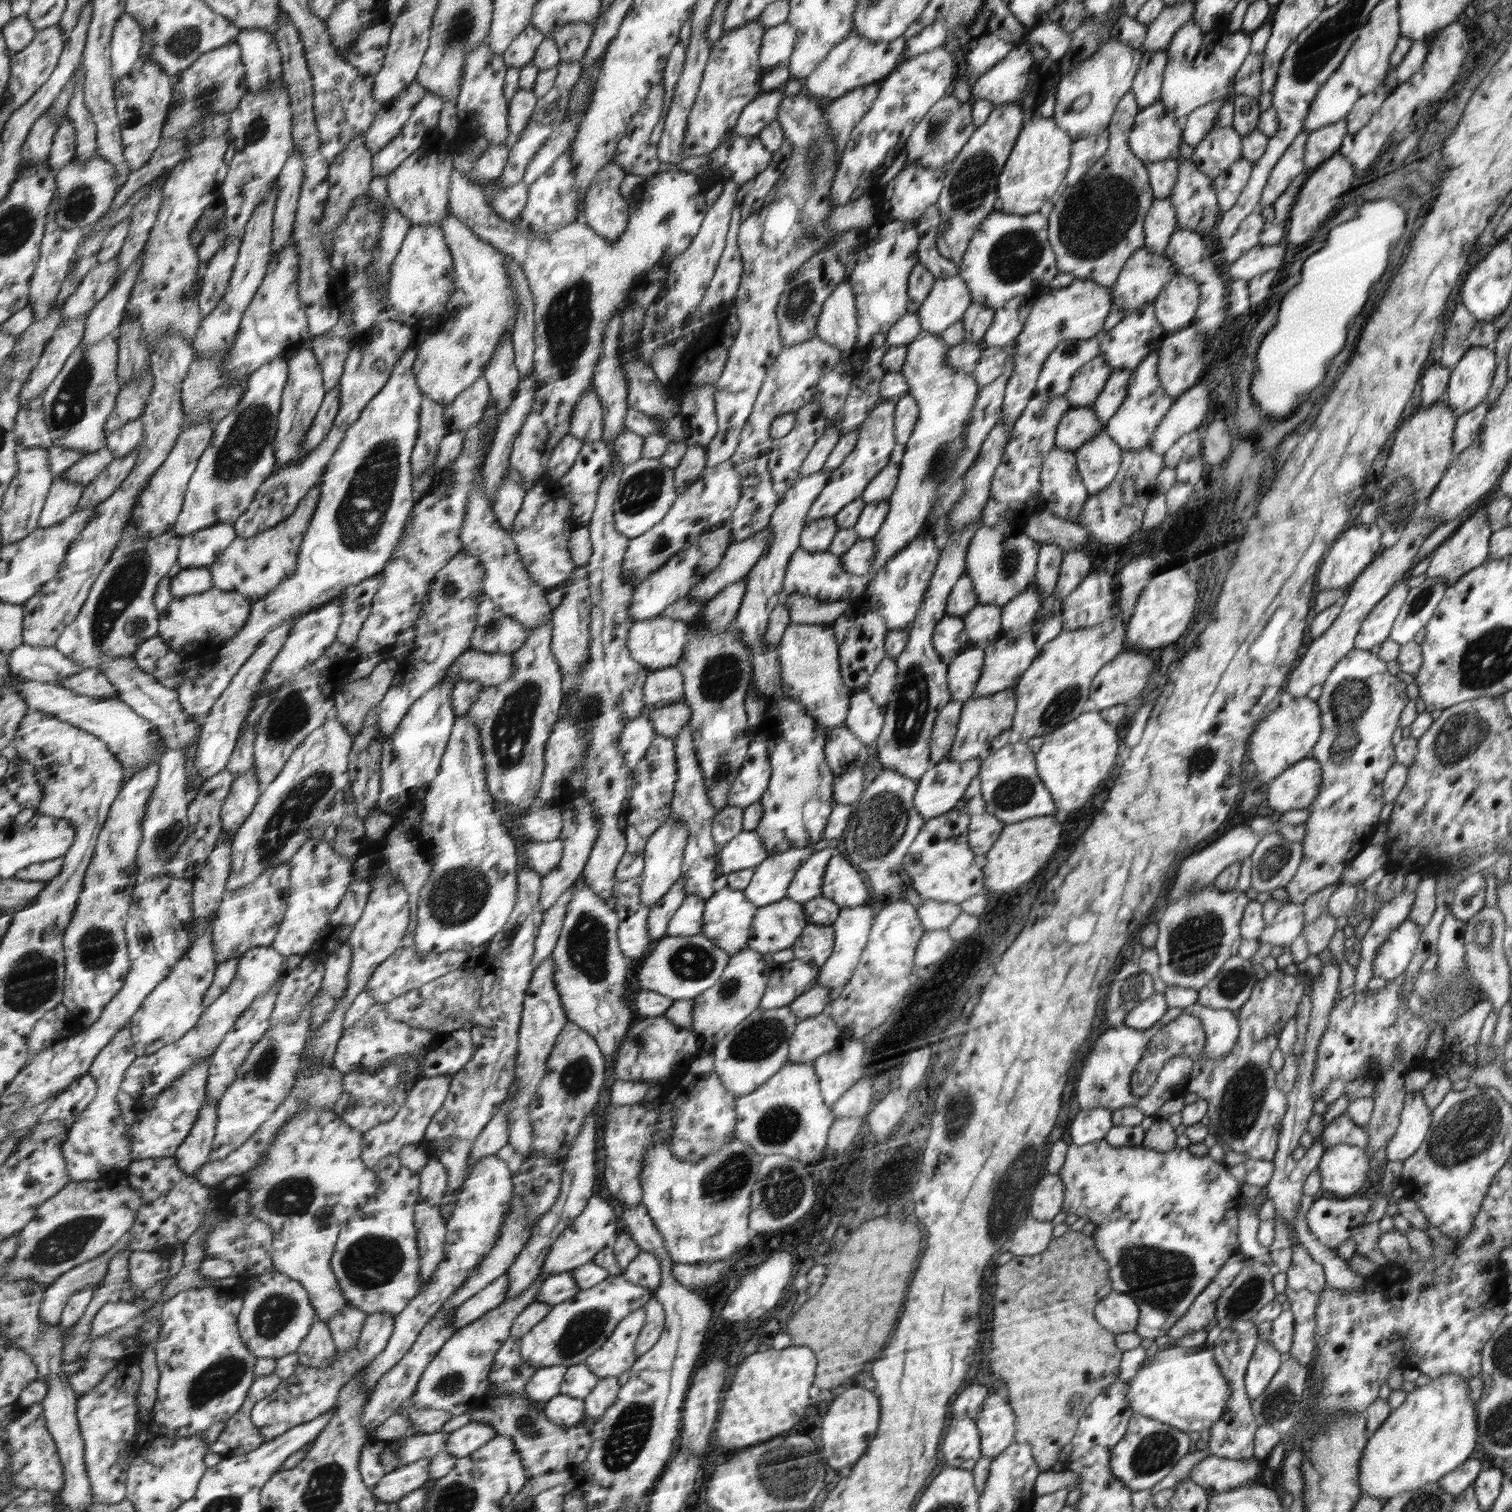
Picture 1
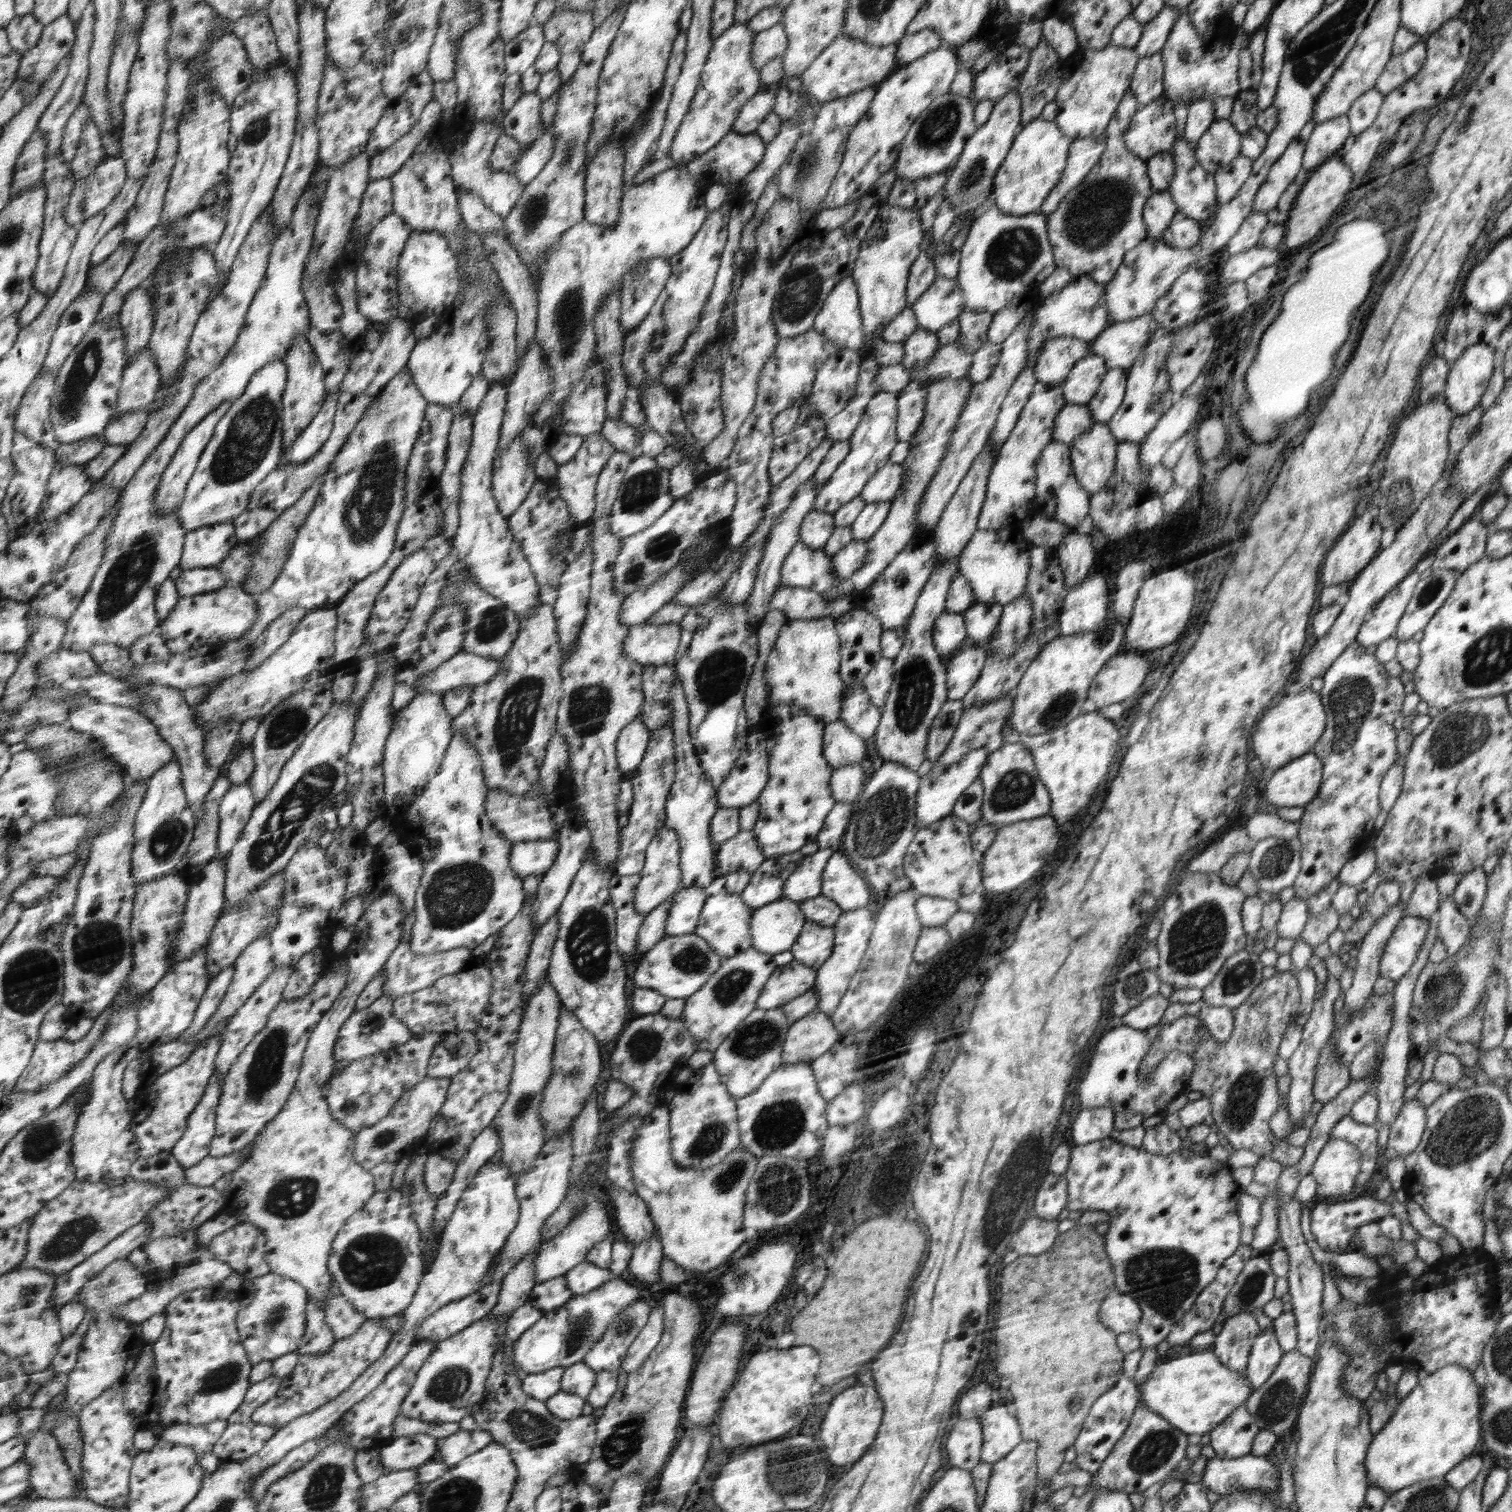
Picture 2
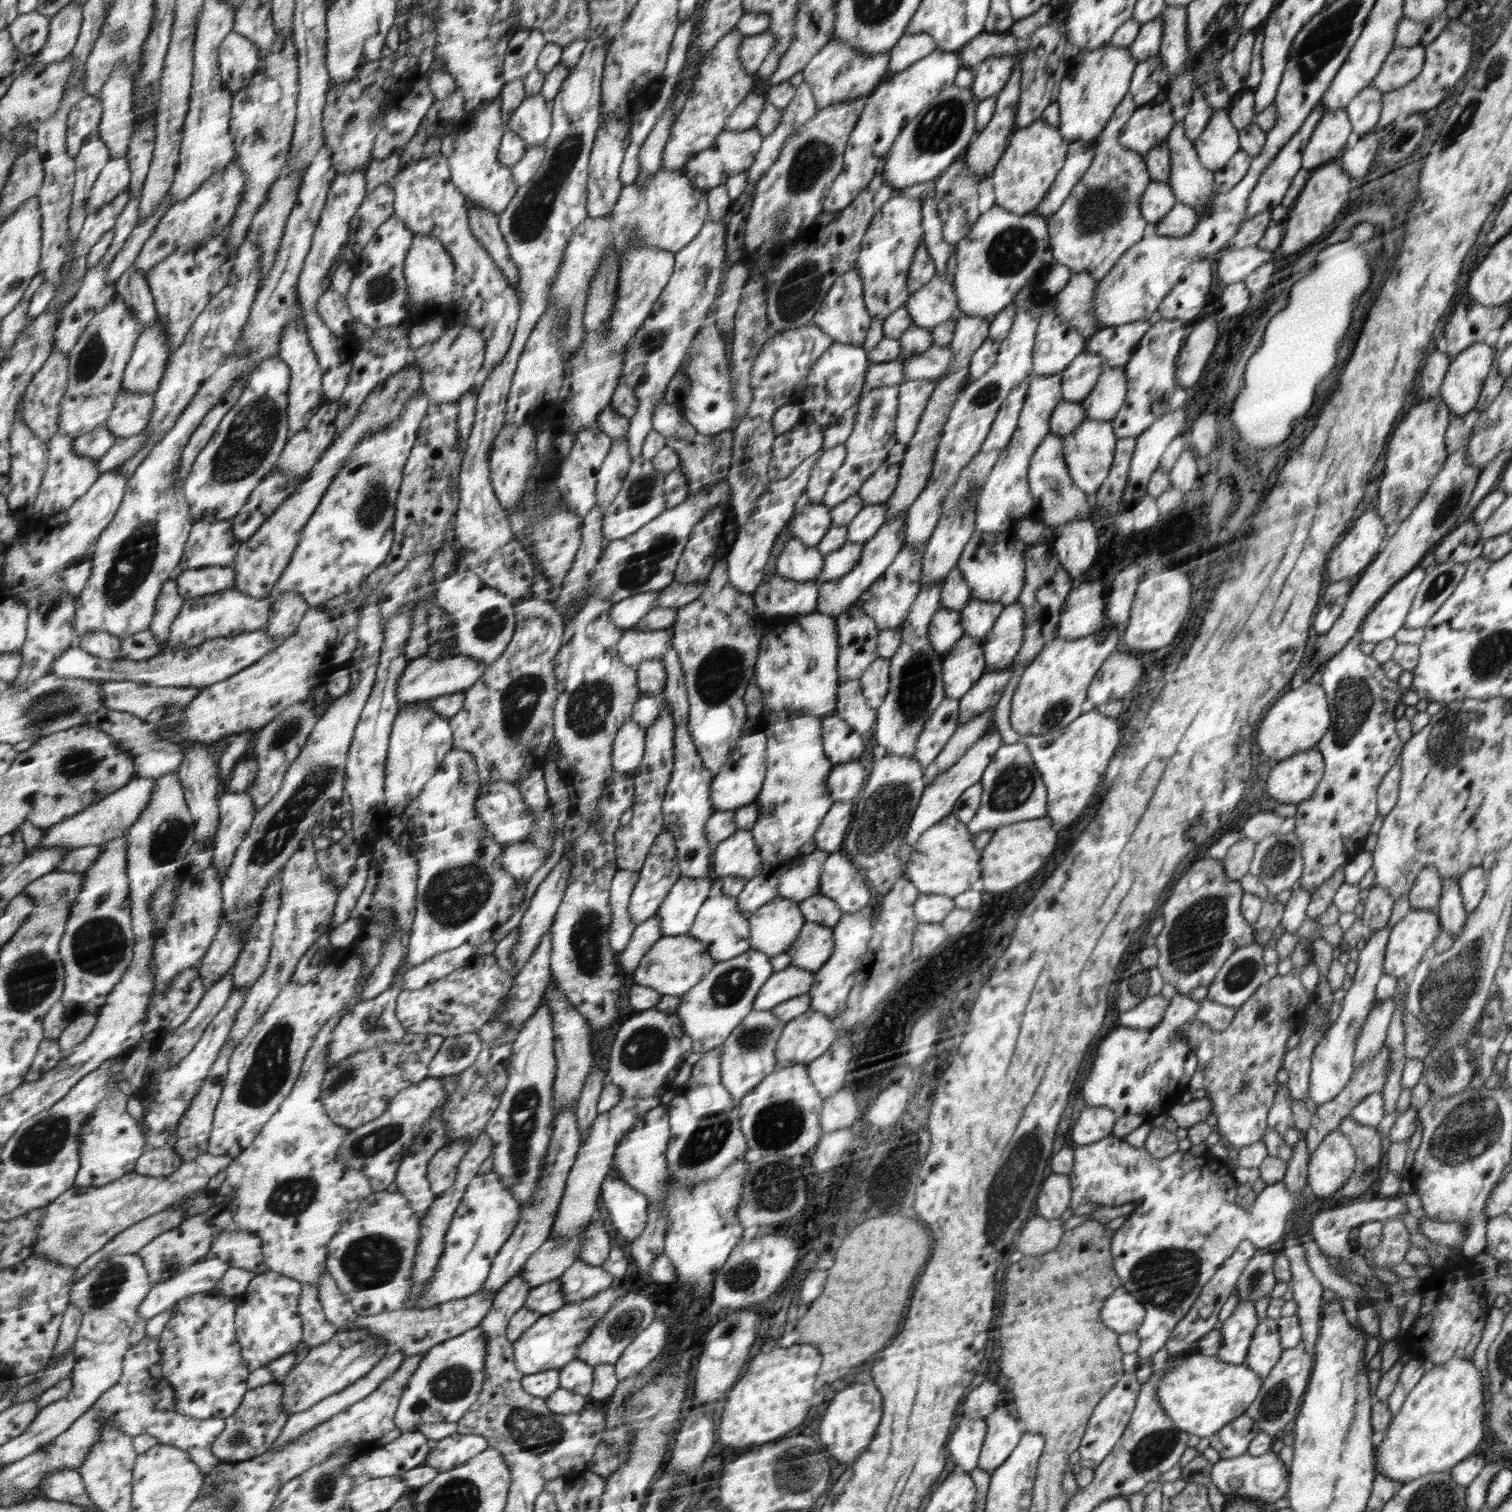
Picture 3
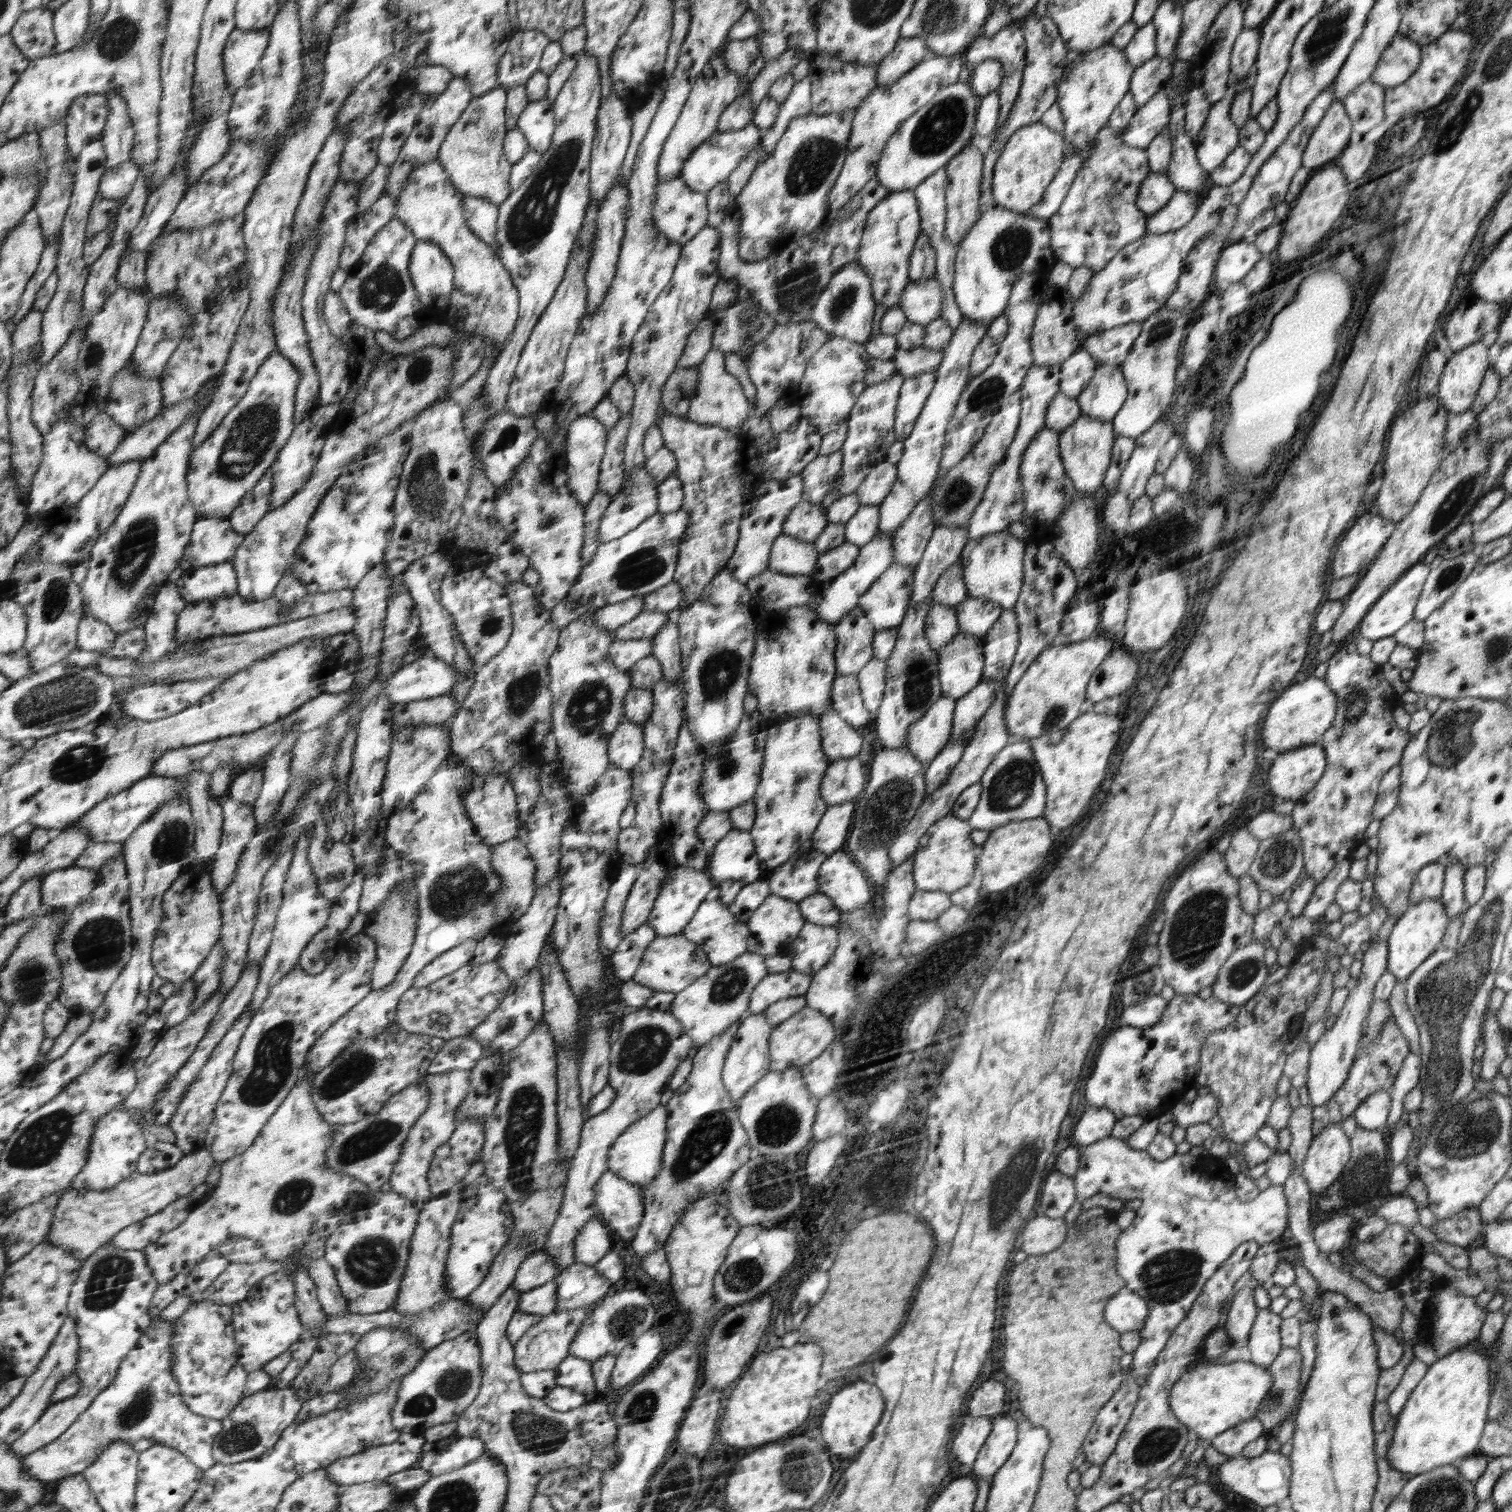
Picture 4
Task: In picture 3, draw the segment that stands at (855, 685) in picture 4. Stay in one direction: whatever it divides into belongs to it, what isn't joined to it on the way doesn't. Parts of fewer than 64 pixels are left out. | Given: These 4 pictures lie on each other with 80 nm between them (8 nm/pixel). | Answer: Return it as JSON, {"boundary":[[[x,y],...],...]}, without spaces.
{"boundary":[[[847,680],[836,690],[835,714],[855,727],[860,734],[873,730],[878,721],[878,711],[872,710],[864,698],[859,680]]]}

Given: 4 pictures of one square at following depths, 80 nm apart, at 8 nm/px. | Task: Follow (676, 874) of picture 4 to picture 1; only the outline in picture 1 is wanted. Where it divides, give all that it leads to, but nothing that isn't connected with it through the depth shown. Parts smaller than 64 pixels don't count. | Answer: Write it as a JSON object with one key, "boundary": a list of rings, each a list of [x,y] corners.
{"boundary":[[[688,894],[667,926],[668,936],[694,936],[703,932],[706,901],[697,894]]]}

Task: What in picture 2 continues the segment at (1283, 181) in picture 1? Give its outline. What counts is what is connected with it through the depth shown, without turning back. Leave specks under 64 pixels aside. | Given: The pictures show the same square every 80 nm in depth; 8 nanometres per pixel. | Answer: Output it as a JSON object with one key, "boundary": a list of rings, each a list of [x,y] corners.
{"boundary":[[[1310,119],[1302,127],[1297,137],[1292,139],[1284,155],[1281,155],[1272,164],[1266,181],[1256,193],[1254,205],[1252,205],[1252,213],[1268,213],[1277,208],[1277,202],[1282,193],[1292,184],[1296,176],[1301,173],[1305,147],[1315,125],[1315,122]]]}

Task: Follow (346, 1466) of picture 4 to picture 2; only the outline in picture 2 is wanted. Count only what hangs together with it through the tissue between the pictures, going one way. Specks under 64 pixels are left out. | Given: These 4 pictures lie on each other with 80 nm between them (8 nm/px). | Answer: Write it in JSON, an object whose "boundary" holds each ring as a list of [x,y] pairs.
{"boundary":[[[428,1434],[401,1436],[382,1446],[380,1464],[392,1471],[418,1468],[437,1454],[437,1439]]]}

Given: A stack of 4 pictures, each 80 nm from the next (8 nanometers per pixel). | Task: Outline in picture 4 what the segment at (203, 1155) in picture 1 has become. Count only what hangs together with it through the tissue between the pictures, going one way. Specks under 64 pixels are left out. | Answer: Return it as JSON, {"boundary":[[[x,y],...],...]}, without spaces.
{"boundary":[[[249,1006],[234,1021],[234,1024],[228,1029],[220,1044],[213,1048],[212,1054],[209,1056],[208,1062],[202,1067],[202,1070],[196,1077],[196,1082],[191,1084],[189,1091],[185,1094],[184,1101],[180,1104],[180,1108],[176,1110],[176,1116],[170,1123],[170,1128],[177,1136],[178,1147],[182,1148],[186,1154],[196,1153],[205,1147],[205,1139],[208,1126],[214,1119],[214,1110],[218,1105],[219,1098],[222,1096],[224,1087],[228,1078],[234,1070],[232,1063],[236,1054],[241,1038],[245,1033],[246,1027],[250,1024],[253,1017],[253,1010]]]}

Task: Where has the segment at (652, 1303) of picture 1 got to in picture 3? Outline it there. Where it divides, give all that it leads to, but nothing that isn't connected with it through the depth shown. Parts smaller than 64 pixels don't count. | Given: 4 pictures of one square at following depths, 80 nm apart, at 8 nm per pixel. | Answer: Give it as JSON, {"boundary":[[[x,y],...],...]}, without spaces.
{"boundary":[[[655,1316],[651,1324],[627,1346],[623,1356],[615,1362],[615,1373],[619,1382],[636,1376],[659,1355],[667,1342],[667,1328],[664,1321]]]}

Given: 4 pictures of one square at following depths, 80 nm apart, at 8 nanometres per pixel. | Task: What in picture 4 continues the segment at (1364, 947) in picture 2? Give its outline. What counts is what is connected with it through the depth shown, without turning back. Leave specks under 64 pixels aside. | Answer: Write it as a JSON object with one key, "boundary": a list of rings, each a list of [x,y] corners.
{"boundary":[[[1387,940],[1370,942],[1368,950],[1363,952],[1363,954],[1361,974],[1358,978],[1357,986],[1349,992],[1332,1028],[1326,1030],[1314,1044],[1314,1047],[1311,1048],[1306,1087],[1312,1108],[1323,1106],[1347,1081],[1349,1070],[1353,1066],[1355,1054],[1361,1042],[1363,1027],[1374,999],[1374,986],[1376,986],[1376,982],[1387,969]]]}

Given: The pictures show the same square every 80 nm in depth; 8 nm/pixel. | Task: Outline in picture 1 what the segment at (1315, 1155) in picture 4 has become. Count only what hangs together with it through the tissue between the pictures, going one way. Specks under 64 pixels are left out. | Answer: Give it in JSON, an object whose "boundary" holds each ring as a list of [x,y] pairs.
{"boundary":[[[1340,1144],[1326,1149],[1317,1166],[1320,1190],[1341,1198],[1358,1192],[1368,1179],[1370,1162],[1358,1146]]]}

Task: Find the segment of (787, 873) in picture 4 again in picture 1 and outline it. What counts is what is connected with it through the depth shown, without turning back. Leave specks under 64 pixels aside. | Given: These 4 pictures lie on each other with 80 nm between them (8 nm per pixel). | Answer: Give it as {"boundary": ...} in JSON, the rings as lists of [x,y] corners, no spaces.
{"boundary":[[[824,848],[810,855],[787,888],[786,897],[794,902],[805,903],[822,895],[823,881],[826,877],[827,866],[831,858],[838,854],[834,848]]]}

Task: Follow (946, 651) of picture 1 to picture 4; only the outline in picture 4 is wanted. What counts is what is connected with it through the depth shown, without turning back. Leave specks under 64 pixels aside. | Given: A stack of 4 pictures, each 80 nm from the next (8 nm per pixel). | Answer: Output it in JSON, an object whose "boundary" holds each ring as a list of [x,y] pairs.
{"boundary":[[[933,601],[926,621],[926,636],[932,650],[940,651],[959,632],[958,611],[955,607]]]}

